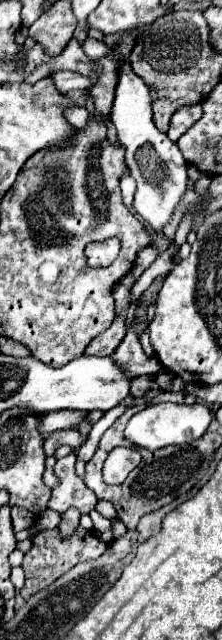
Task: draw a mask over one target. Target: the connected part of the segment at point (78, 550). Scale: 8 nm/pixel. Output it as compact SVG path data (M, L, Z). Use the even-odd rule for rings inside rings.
M78 526L70 536L62 536L62 532L58 528L52 528L52 530L42 530L38 534L34 534L32 538L32 548L24 554L24 562L22 562L22 568L24 568L24 574L26 574L26 584L24 584L24 590L20 592L24 600L28 600L32 594L36 594L38 590L44 590L48 588L56 578L60 578L64 572L68 572L72 566L76 566L78 562L84 562L84 560L94 560L98 558L100 554L104 554L104 550L108 548L106 542L98 540L94 536L94 532L88 532L84 530L82 526Z

